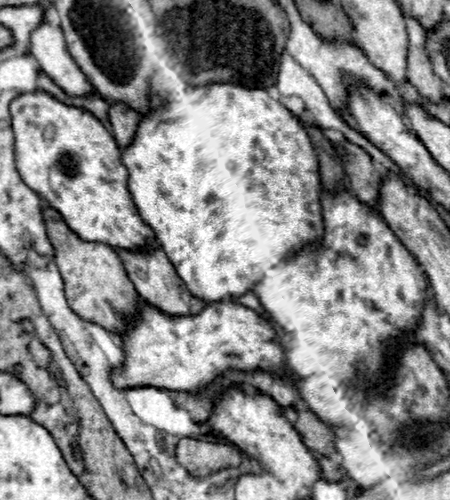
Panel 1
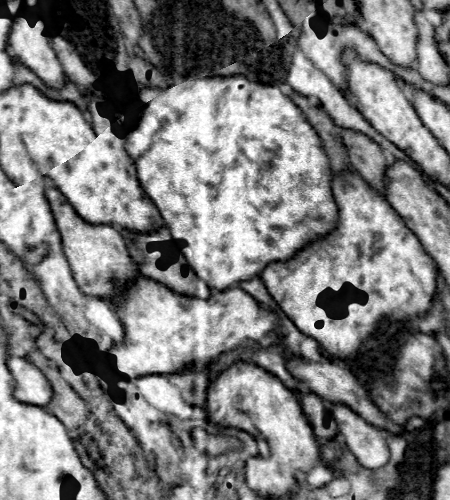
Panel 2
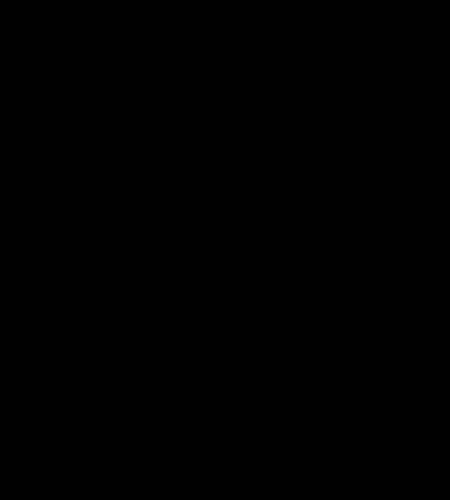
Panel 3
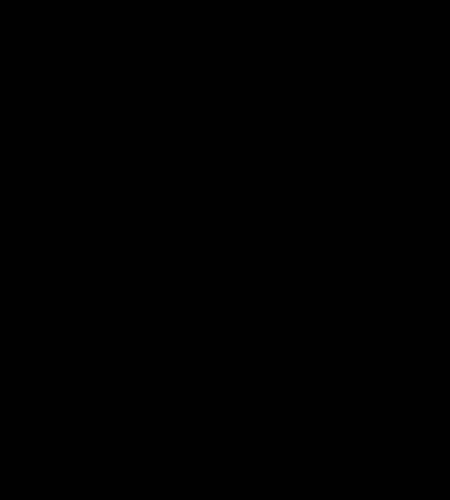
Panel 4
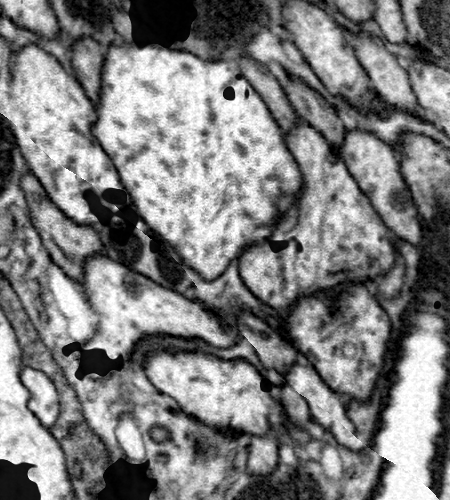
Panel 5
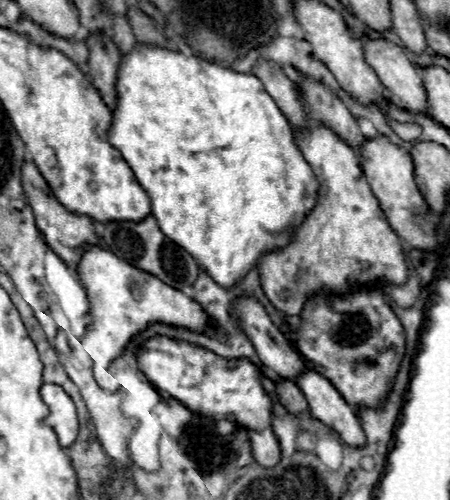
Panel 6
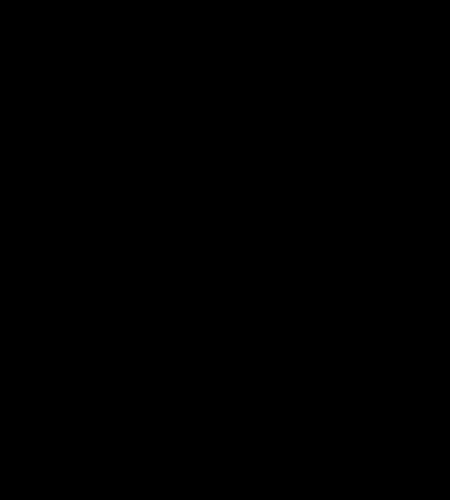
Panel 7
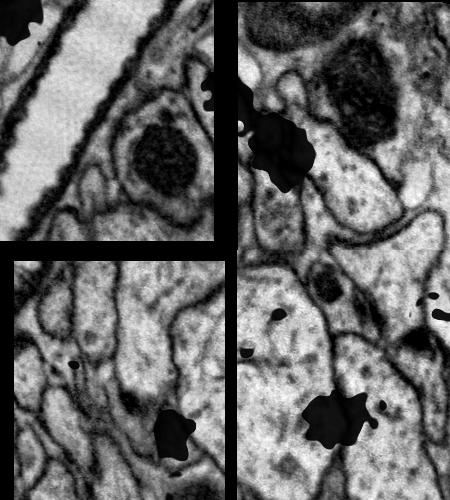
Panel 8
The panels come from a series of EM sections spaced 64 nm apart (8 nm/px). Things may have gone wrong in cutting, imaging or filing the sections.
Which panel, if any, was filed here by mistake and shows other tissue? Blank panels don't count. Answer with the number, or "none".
none

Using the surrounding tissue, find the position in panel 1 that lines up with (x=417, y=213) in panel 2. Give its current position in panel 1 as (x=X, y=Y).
(x=401, y=214)

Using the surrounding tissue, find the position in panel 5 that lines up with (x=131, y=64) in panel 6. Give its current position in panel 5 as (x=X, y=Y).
(x=107, y=50)

